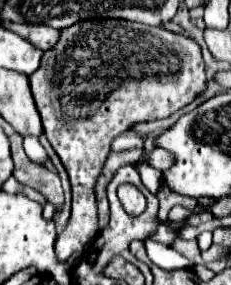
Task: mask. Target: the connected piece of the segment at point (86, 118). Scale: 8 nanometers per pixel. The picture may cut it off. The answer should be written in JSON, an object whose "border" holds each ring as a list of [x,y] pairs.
{"border":[[[86,19],[60,29],[56,47],[44,51],[40,67],[28,75],[30,89],[42,117],[44,135],[60,155],[72,183],[72,215],[68,227],[54,243],[56,259],[66,261],[72,253],[82,253],[90,247],[98,231],[96,217],[96,181],[102,173],[110,143],[122,131],[142,121],[156,121],[170,117],[188,105],[198,91],[204,89],[204,59],[202,49],[194,39],[168,31],[164,27],[150,27],[126,19]]]}

